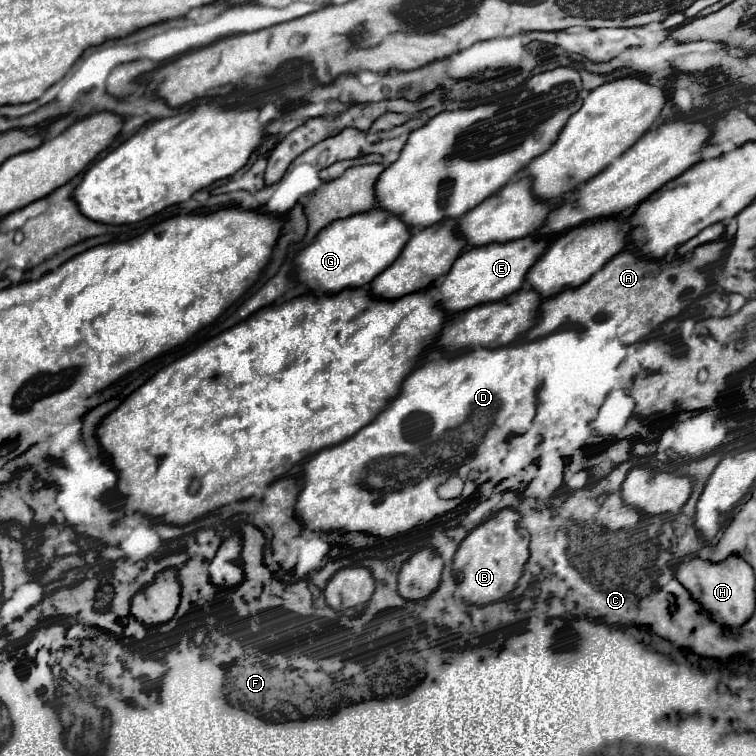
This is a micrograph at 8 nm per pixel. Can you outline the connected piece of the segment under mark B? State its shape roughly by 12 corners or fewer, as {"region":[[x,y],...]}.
{"region":[[505,508],[459,546],[463,602],[505,598],[529,560],[529,532]]}

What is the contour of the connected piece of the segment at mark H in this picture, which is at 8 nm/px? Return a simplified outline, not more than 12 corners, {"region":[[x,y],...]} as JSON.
{"region":[[685,556],[675,578],[721,628],[755,612],[755,574],[739,556]]}

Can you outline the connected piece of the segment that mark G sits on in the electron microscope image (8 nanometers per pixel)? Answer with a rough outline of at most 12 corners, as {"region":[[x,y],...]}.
{"region":[[375,208],[335,220],[293,260],[313,294],[365,288],[409,240]]}

